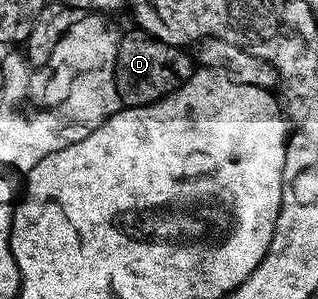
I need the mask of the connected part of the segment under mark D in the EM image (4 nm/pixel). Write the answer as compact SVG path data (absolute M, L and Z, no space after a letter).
M142 30L123 32L119 37L115 59L115 81L120 101L128 108L140 108L157 102L170 92L176 92L197 70L190 51L178 44L166 44Z

